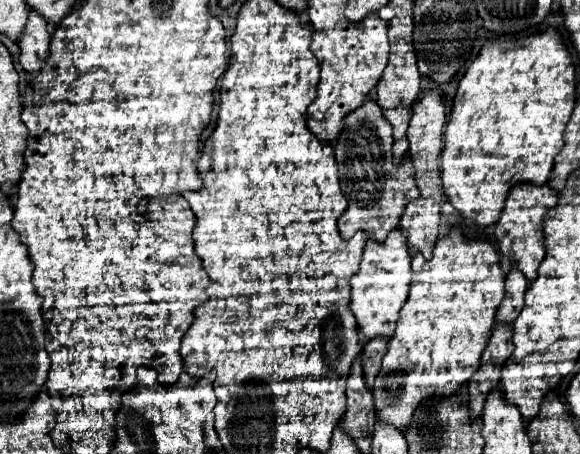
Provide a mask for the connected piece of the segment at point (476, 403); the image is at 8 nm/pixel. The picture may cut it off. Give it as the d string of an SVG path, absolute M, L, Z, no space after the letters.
M470 383L468 391L470 391L470 403L468 403L468 407L470 407L470 417L472 417L472 421L474 421L476 417L482 415L482 409L484 409L484 395L480 393L480 389L478 389L476 383Z

